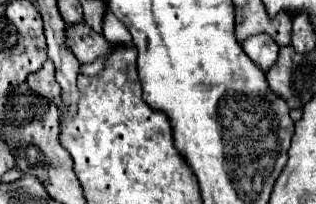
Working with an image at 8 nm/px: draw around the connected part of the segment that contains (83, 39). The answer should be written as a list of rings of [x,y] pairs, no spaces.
[[[75,23],[67,25],[67,47],[73,51],[73,55],[79,59],[81,65],[95,61],[97,57],[109,53],[113,47],[105,41],[103,35],[95,33],[89,25],[85,23]]]

